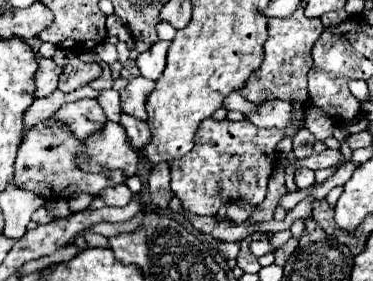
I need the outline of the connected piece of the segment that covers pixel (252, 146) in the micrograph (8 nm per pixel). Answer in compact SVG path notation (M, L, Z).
M204 119L196 133L196 143L184 159L172 163L172 191L182 201L186 211L196 215L212 215L226 201L244 201L258 205L266 197L266 185L276 163L276 143L294 131L268 131L258 129L246 121L216 121Z

